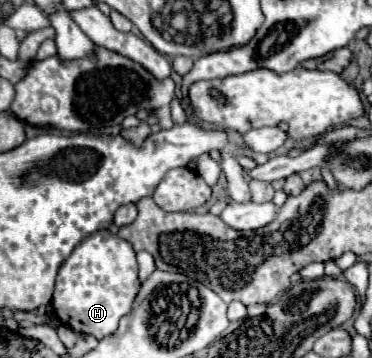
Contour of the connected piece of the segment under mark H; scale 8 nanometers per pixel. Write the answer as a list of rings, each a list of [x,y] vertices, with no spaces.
[[[108,229],[96,231],[88,235],[74,251],[72,255],[60,265],[60,271],[56,275],[56,289],[54,289],[54,315],[74,331],[94,335],[96,339],[102,339],[106,335],[112,335],[118,329],[118,321],[132,309],[132,301],[140,289],[138,279],[138,265],[136,265],[136,253],[132,245],[118,235],[110,233]]]

